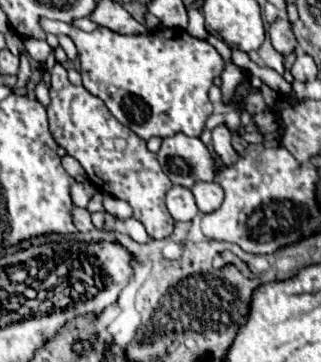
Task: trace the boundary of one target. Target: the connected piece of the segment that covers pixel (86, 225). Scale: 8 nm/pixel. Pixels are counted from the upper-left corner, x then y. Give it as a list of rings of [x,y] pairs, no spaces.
[[[72,208],[72,220],[80,232],[88,232],[94,228],[94,224],[90,222],[90,212],[86,208]]]

